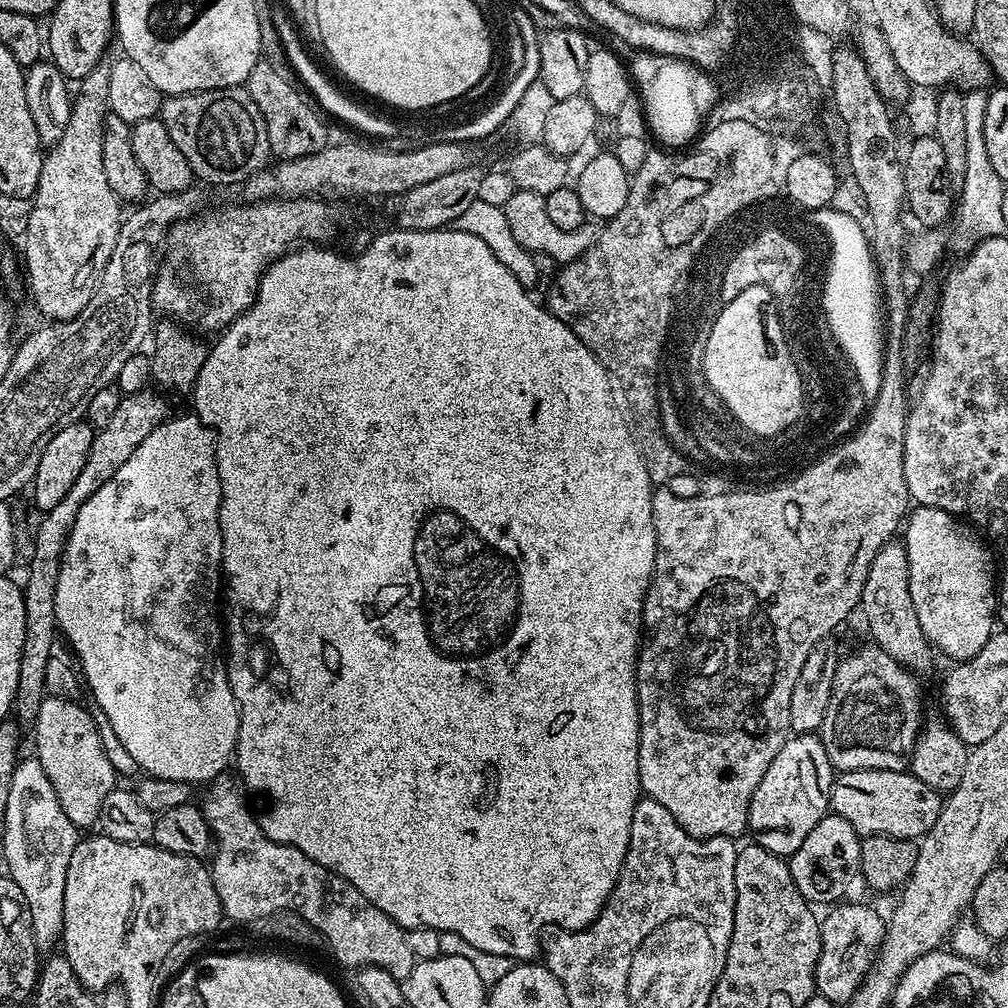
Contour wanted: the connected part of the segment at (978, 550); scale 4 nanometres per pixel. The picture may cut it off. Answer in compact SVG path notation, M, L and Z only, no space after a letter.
M913 507L903 532L902 539L908 548L910 598L914 598L918 623L922 625L929 644L937 653L945 652L952 662L973 660L978 650L982 650L982 646L986 646L992 637L992 620L994 624L998 616L998 564L993 549L971 527L965 526L949 512L937 508Z

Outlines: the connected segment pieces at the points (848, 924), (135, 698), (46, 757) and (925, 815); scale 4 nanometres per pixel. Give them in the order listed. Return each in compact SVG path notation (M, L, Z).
M841 903L833 907L828 917L823 917L820 926L820 953L816 967L817 993L837 1006L847 1005L860 988L860 983L872 969L876 954L884 942L885 917L880 917L864 904Z
M173 415L157 426L141 442L124 465L107 482L100 485L85 504L78 510L58 570L56 607L56 627L68 639L70 647L80 659L79 671L83 683L92 691L102 715L108 719L112 732L124 752L149 777L158 780L181 780L193 786L211 782L233 763L240 729L240 709L228 681L226 656L222 651L222 534L220 533L220 479L216 469L214 449L216 438L211 428L200 421L199 416Z
M45 695L34 721L36 727L36 750L34 756L46 770L46 778L58 794L66 818L84 830L97 823L102 810L102 798L117 787L116 768L104 749L104 740L92 721L92 716L75 699Z
M858 770L840 772L832 781L831 811L846 818L850 826L865 836L889 836L903 840L916 840L928 835L938 822L942 807L941 793L932 788L915 786L908 788L910 776L907 771Z

